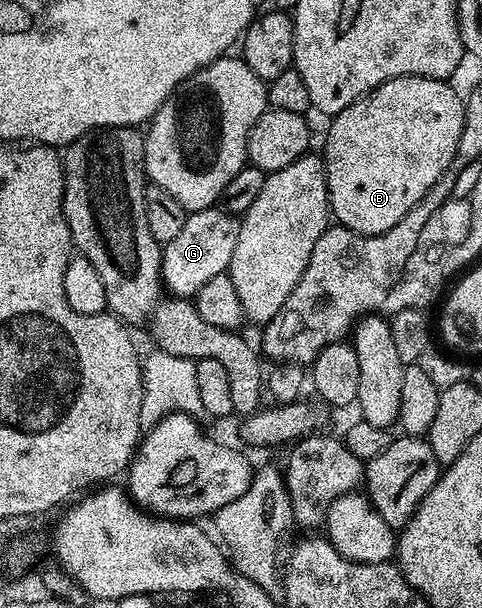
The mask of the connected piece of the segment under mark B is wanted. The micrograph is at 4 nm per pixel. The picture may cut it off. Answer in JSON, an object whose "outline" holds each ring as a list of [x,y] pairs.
{"outline":[[[399,76],[393,80],[387,80],[385,84],[379,84],[377,88],[373,88],[371,92],[367,92],[350,106],[346,106],[346,110],[342,110],[337,116],[331,117],[329,124],[332,125],[329,126],[328,137],[324,140],[322,159],[326,182],[328,183],[328,207],[331,215],[335,219],[336,216],[340,219],[337,221],[343,227],[350,229],[352,232],[357,232],[359,236],[377,236],[382,234],[397,224],[440,181],[444,171],[450,166],[452,159],[456,157],[460,135],[464,129],[466,104],[462,96],[459,96],[450,85],[451,83],[443,80],[431,80],[425,76]]]}

